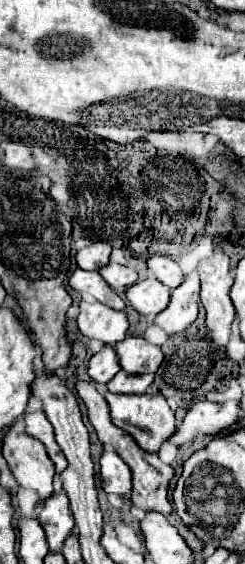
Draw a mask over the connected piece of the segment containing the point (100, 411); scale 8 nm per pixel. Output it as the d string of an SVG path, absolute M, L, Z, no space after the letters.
M78 381L78 383L76 383L76 389L78 389L82 401L84 401L86 407L88 407L88 417L90 417L90 423L94 425L94 429L96 429L98 439L100 439L104 445L110 445L110 447L124 459L124 463L132 469L132 477L134 477L132 503L134 503L138 509L142 509L144 513L148 513L148 511L158 511L158 513L170 517L170 515L172 515L172 505L170 505L170 501L168 501L168 487L170 487L170 481L172 481L172 477L174 477L174 469L172 469L170 465L162 463L156 453L148 453L148 451L140 449L138 443L136 443L126 431L118 429L118 427L110 421L108 403L106 403L106 399L96 391L96 387L94 387L92 383Z

